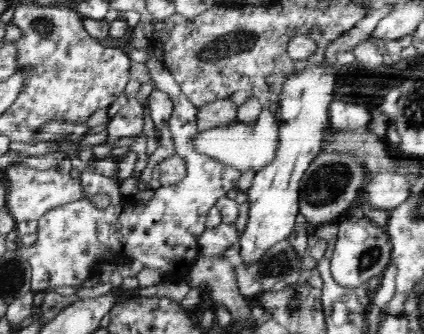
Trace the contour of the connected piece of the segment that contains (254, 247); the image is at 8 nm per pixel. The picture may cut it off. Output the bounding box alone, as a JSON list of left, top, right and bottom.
[237,66,336,266]

